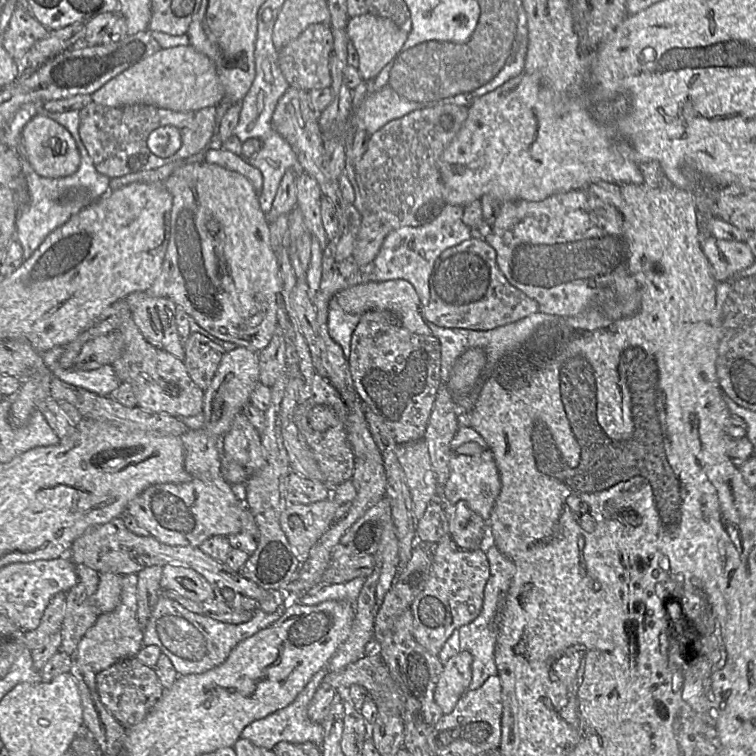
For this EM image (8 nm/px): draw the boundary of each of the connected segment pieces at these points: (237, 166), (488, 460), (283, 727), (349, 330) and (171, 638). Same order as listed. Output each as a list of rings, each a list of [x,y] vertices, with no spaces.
[[[208,148],[205,151],[204,161],[239,173],[251,181],[258,193],[262,190],[262,173],[259,169],[251,165],[248,159],[244,158],[241,154],[235,154],[225,149]]]
[[[486,449],[480,455],[453,454],[449,463],[450,474],[443,487],[443,493],[450,504],[464,500],[467,505],[488,520],[500,491],[500,479],[491,452]]]
[[[327,666],[322,668],[309,680],[293,702],[288,706],[247,725],[242,730],[241,737],[249,740],[256,746],[269,750],[273,750],[273,747],[277,743],[283,741],[290,743],[311,742],[320,748],[326,737],[326,732],[320,724],[314,723],[310,720],[308,717],[308,706],[316,690],[321,685],[322,679],[328,672],[330,672],[330,669]]]
[[[331,299],[327,317],[328,331],[331,338],[343,348],[347,357],[349,356],[351,336],[360,318],[360,314],[344,312],[335,299]]]
[[[161,594],[144,627],[143,645],[158,646],[162,654],[170,659],[179,676],[204,673],[222,664],[238,643],[279,619],[287,607],[297,602],[295,594],[286,594],[283,605],[274,612],[254,611],[249,621],[239,624],[219,622],[191,612],[177,601]]]

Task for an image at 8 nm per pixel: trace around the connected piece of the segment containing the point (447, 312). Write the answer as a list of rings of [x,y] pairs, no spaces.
[[[479,238],[442,252],[430,273],[428,291],[429,297],[420,298],[422,314],[444,328],[491,330],[539,313],[538,303],[507,281],[498,268],[495,250]]]

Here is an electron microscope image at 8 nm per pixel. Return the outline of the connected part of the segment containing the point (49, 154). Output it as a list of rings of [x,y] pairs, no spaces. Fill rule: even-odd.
[[[42,112],[32,117],[23,128],[20,147],[23,159],[37,174],[45,177],[70,176],[77,171],[81,162],[80,152],[71,133]]]

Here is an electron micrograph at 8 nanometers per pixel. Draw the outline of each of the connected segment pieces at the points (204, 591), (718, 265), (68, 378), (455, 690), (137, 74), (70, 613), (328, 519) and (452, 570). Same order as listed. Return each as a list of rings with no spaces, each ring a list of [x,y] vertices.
[[[164,565],[160,586],[163,593],[173,591],[197,603],[213,601],[214,598],[209,582],[188,565]]]
[[[712,234],[703,243],[717,282],[729,282],[755,260],[747,242],[718,239]]]
[[[55,347],[43,354],[44,366],[62,382],[100,396],[109,396],[122,382],[117,376],[113,364],[106,364],[89,371],[61,367],[59,359],[63,350],[64,347]]]
[[[460,650],[443,664],[434,690],[434,701],[443,714],[450,713],[462,695],[470,689],[473,656]]]
[[[192,46],[160,49],[129,67],[91,94],[92,102],[107,107],[145,104],[172,111],[195,111],[218,105],[224,99],[223,87],[212,61]]]
[[[76,564],[77,584],[66,592],[66,609],[60,629],[61,651],[74,657],[78,644],[100,616],[93,597],[100,573],[84,564]]]
[[[330,498],[309,504],[286,502],[279,523],[294,555],[304,560],[334,523],[335,503]]]
[[[485,524],[485,537],[480,549],[462,550],[449,536],[435,543],[432,566],[428,580],[410,605],[413,614],[413,636],[433,655],[438,655],[449,637],[460,627],[475,620],[482,611],[484,590],[490,577],[486,555],[493,545]]]

